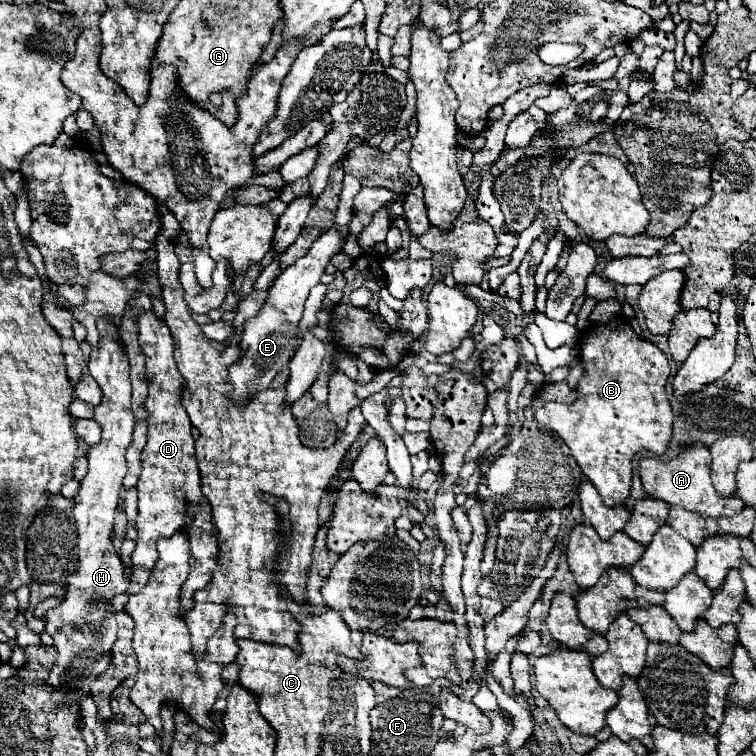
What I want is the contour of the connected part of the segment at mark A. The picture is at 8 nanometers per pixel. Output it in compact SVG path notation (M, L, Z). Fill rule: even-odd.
M700 442L690 444L690 448L684 448L670 462L658 462L654 458L642 458L638 462L638 472L640 472L640 478L642 478L644 492L648 496L660 498L668 504L682 506L690 512L702 512L702 514L712 516L712 518L734 516L744 508L744 502L736 494L722 496L722 494L716 492L716 488L712 486L712 480L710 480L710 460L712 458L710 458L708 446L704 446Z

